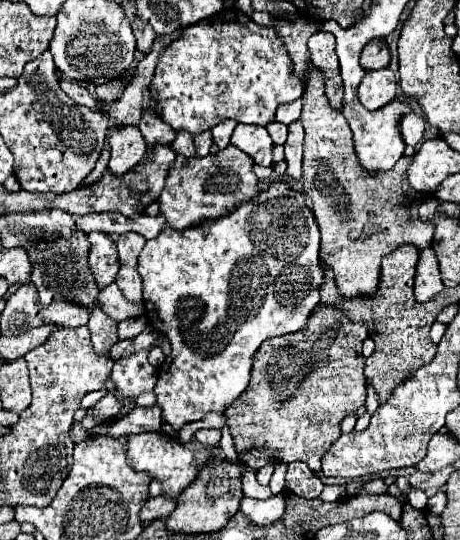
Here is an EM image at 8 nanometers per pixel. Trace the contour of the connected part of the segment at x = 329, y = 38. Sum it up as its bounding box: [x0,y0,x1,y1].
[309,32,343,110]

